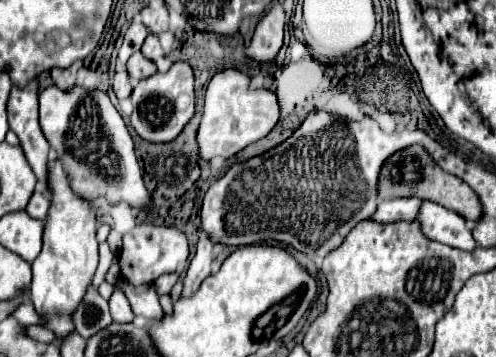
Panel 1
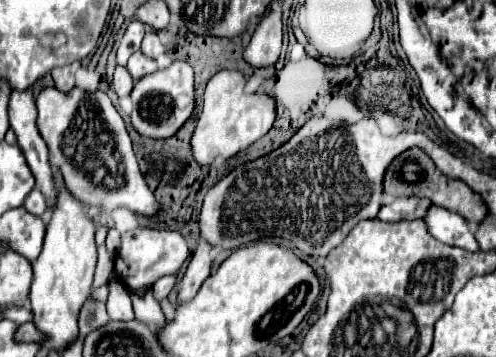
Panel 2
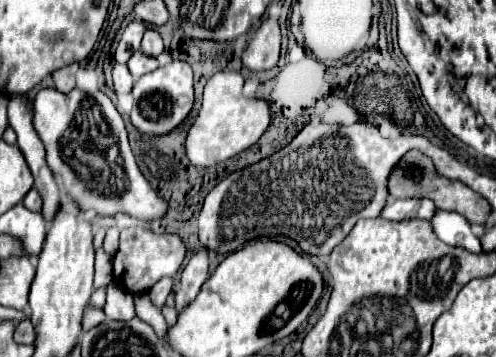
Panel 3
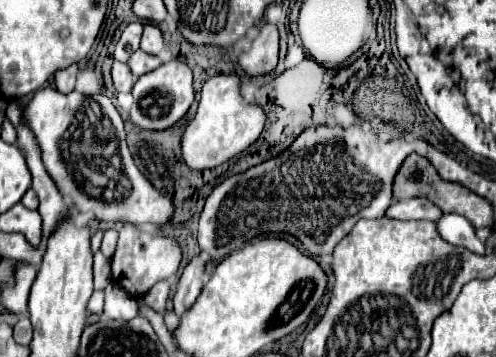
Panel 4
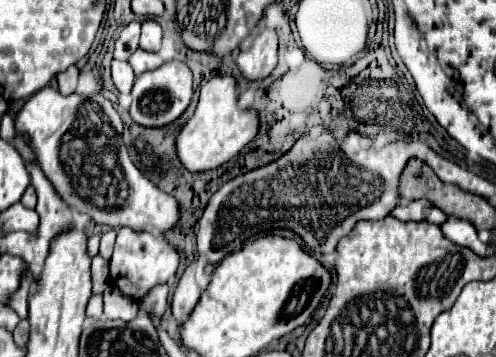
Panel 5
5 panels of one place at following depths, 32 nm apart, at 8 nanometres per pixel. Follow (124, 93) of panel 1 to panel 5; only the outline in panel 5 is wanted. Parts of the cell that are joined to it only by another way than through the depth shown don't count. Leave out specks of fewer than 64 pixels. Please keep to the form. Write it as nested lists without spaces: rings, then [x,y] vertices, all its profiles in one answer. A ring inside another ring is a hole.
[[[114,60],[112,62],[112,80],[114,80],[114,86],[118,92],[130,92],[132,84],[134,84],[134,74],[132,74],[130,64]]]

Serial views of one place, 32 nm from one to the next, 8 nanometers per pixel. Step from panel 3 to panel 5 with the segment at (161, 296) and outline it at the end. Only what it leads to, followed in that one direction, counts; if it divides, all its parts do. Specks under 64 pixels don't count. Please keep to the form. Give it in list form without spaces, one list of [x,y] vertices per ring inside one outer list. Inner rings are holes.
[[[158,284],[140,300],[140,312],[144,314],[154,314],[154,316],[164,316],[168,308],[168,284]]]

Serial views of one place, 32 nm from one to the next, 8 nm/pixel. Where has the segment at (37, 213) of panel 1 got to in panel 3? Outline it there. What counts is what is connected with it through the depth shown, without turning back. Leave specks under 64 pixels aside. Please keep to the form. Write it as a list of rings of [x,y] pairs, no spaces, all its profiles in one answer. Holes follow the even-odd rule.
[[[34,188],[26,194],[24,206],[26,206],[28,210],[32,210],[32,212],[42,212],[42,198],[40,198],[40,194],[34,192]]]

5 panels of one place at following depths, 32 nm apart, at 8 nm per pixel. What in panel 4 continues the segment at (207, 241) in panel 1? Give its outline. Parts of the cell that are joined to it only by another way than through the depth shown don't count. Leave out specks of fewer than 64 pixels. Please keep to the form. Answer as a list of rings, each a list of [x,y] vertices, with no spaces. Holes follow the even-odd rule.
[[[202,254],[194,256],[184,268],[176,294],[174,294],[174,312],[182,316],[200,296],[202,290],[202,274],[206,272],[206,258]]]

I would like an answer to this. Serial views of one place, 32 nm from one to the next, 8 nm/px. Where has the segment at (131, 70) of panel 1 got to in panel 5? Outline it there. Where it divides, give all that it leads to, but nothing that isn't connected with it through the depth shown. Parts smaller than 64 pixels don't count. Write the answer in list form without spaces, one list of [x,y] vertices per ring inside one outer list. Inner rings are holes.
[[[138,48],[130,58],[128,58],[132,70],[136,76],[140,76],[142,72],[148,72],[148,70],[156,70],[158,66],[164,64],[164,60],[158,56],[158,54],[152,54],[152,52],[146,52],[142,48]]]

